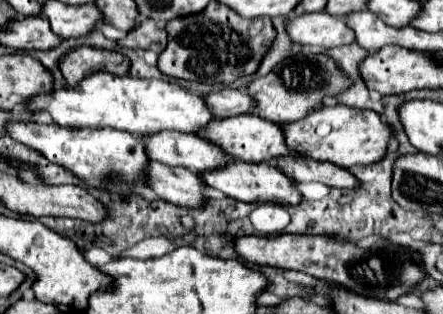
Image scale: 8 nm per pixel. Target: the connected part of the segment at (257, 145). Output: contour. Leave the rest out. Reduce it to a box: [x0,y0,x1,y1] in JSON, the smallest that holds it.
[199,115,301,163]

